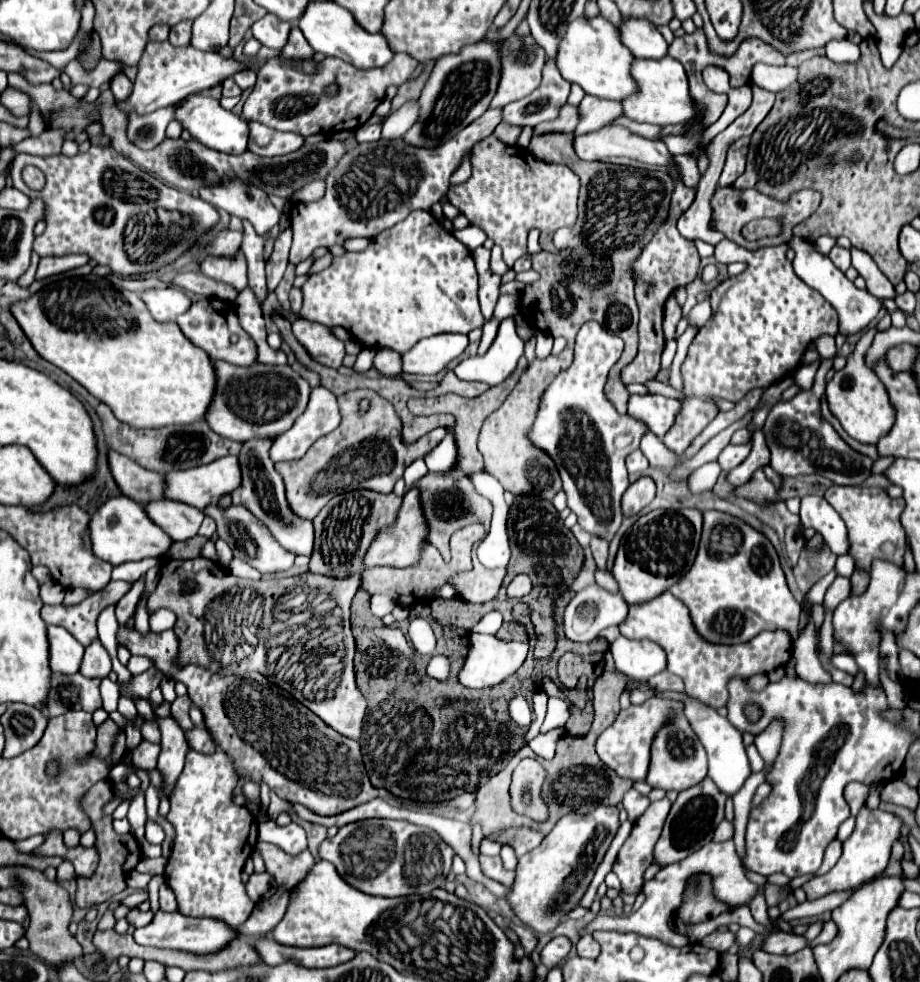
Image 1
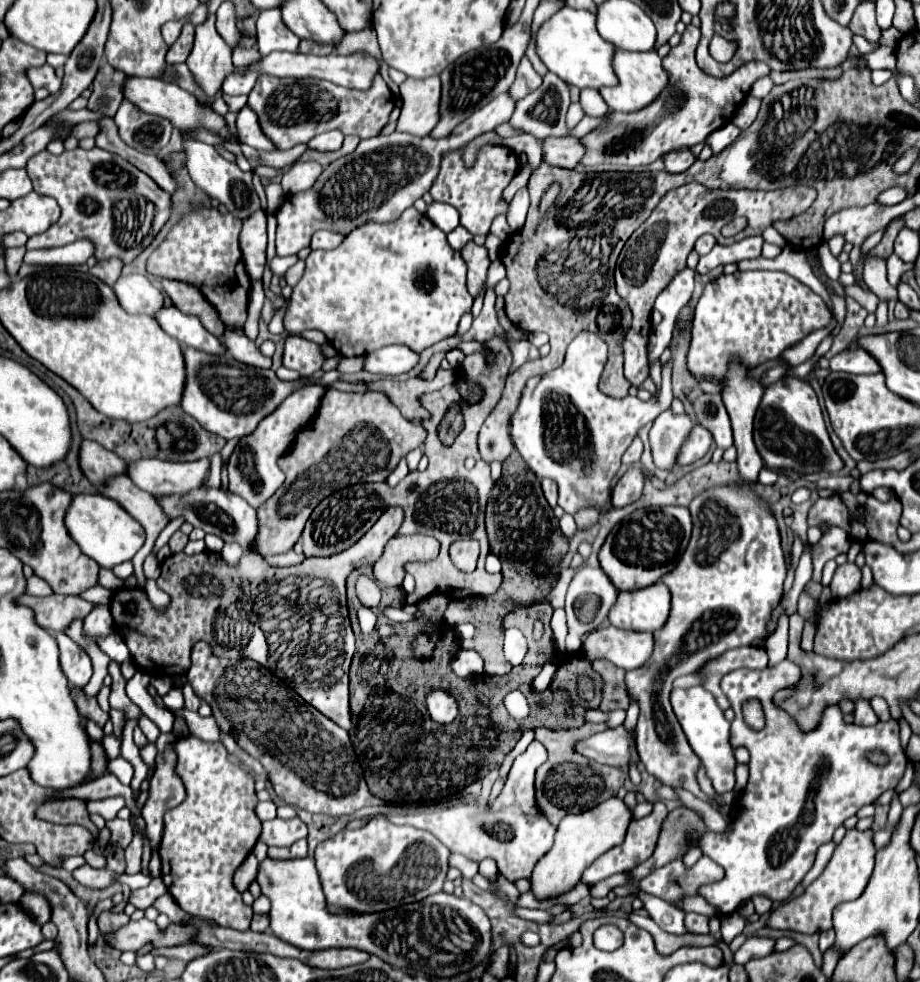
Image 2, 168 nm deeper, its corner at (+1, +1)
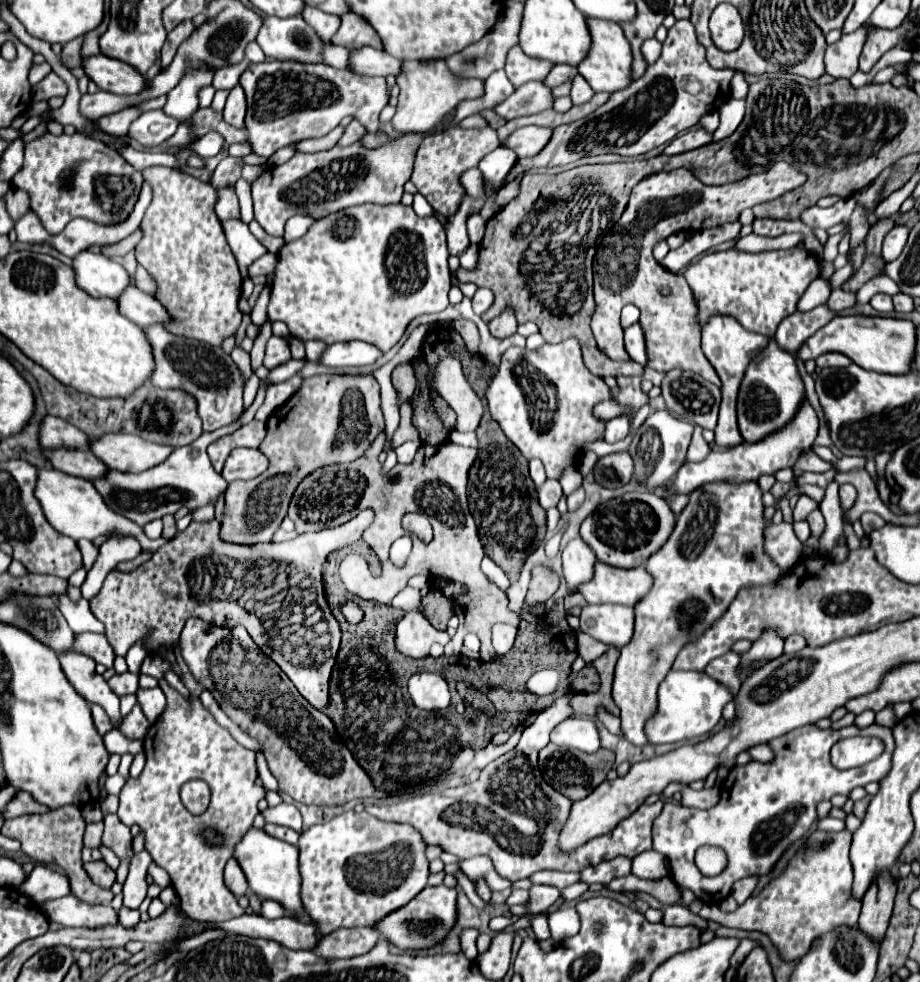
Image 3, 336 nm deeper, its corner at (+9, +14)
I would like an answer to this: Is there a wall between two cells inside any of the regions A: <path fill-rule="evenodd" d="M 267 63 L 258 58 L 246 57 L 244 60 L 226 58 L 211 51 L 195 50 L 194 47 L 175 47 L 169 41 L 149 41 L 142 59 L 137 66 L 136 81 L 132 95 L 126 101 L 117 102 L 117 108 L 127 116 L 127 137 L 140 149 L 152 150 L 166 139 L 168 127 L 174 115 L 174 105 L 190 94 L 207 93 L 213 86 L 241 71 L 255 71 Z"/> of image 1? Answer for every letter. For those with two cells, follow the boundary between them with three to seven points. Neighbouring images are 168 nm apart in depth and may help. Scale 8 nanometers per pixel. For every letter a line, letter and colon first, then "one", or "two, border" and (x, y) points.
A: two, border (173, 107), (160, 107), (147, 113), (138, 113), (133, 108), (124, 112)

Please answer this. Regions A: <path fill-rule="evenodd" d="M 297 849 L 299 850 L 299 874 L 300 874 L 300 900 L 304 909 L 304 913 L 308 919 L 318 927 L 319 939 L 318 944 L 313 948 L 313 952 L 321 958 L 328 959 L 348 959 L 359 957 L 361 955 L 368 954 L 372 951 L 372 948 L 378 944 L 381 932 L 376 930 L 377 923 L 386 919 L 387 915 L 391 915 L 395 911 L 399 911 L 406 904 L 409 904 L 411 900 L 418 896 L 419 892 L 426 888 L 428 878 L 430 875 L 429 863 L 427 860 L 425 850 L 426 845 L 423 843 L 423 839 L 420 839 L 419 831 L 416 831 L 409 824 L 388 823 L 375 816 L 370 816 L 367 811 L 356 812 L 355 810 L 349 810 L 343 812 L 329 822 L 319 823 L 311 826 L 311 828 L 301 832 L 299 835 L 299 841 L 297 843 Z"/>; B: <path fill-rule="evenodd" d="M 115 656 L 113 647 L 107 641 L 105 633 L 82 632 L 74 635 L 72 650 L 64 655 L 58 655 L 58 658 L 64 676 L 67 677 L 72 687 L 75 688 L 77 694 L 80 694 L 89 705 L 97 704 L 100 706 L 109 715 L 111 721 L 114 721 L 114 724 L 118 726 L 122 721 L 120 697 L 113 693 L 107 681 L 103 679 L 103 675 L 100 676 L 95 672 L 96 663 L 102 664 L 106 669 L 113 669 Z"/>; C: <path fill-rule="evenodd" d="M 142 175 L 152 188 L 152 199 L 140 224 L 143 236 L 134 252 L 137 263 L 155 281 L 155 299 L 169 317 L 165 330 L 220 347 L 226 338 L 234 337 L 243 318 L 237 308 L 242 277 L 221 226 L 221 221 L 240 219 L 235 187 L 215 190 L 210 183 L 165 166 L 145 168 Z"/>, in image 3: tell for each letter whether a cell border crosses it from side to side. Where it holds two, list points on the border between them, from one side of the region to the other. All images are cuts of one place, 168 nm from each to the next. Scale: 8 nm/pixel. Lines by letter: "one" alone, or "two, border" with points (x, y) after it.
A: two, border (375, 927), (342, 927), (330, 934), (319, 936)
B: two, border (72, 649), (88, 655), (95, 663)
C: two, border (216, 190), (214, 213), (220, 221)

